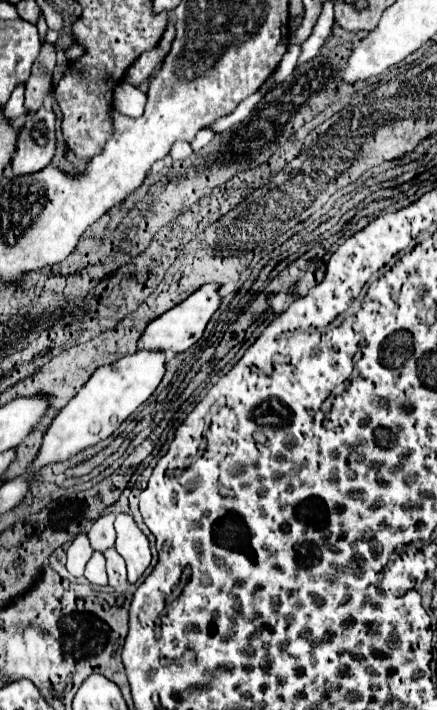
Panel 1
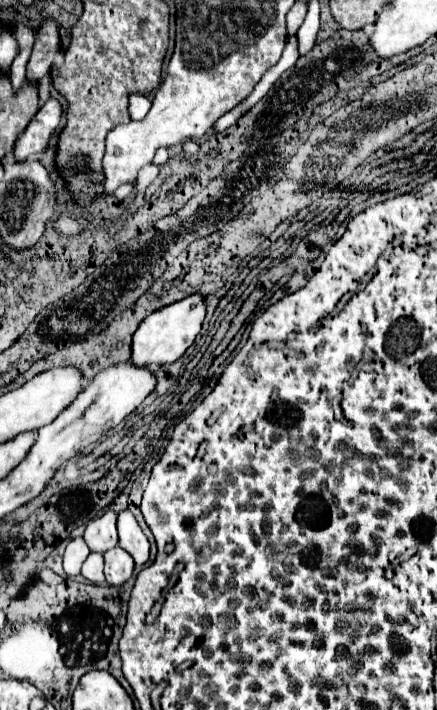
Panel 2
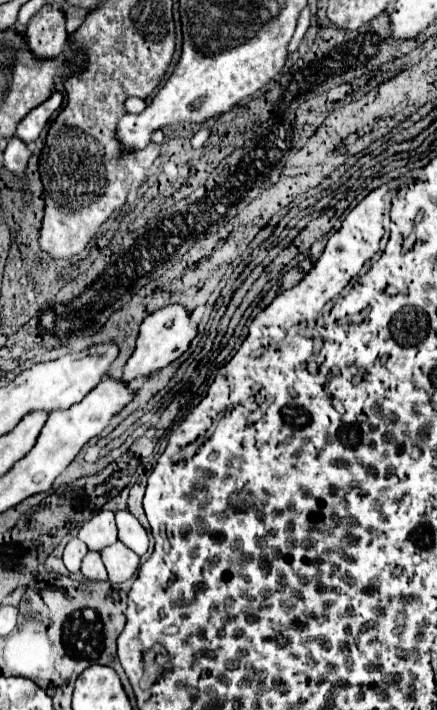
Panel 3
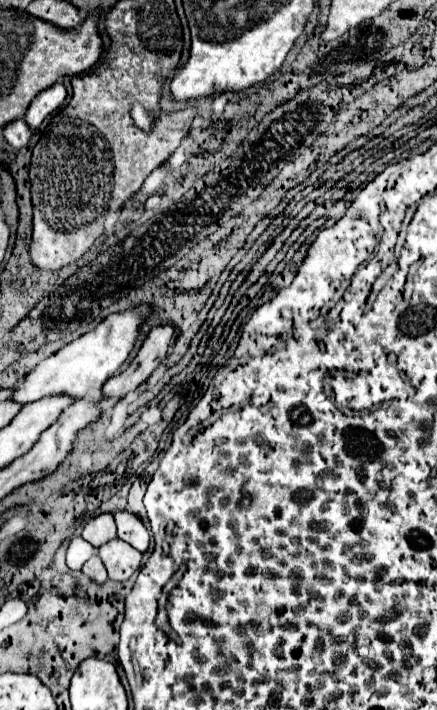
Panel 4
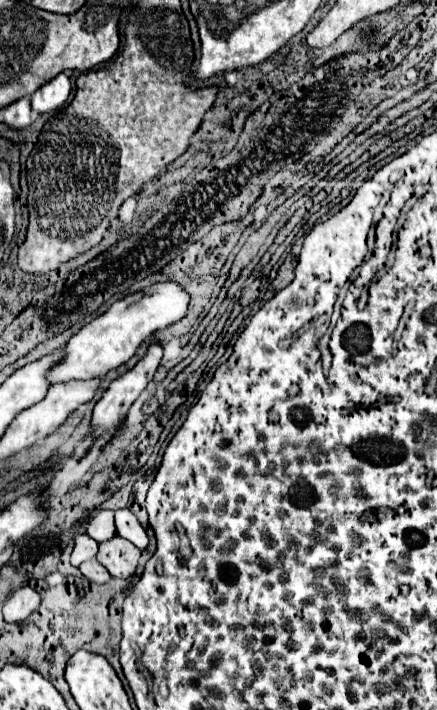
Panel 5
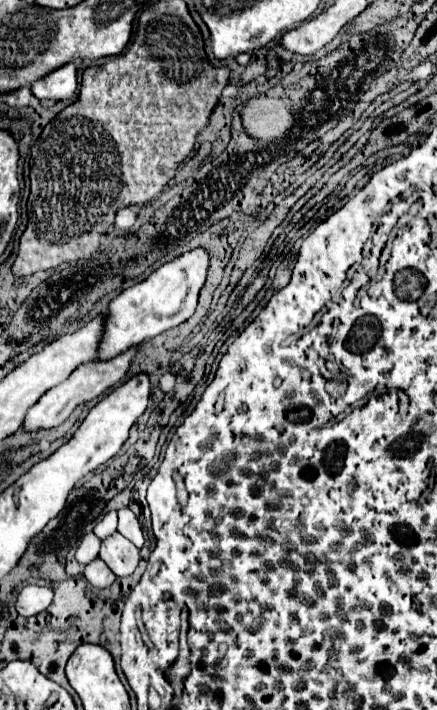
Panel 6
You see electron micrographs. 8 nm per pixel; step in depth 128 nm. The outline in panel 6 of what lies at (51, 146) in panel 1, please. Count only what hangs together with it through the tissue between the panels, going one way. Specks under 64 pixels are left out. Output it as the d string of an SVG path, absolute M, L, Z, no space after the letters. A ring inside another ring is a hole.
M68 62L32 84L32 94L38 100L68 100L78 88L76 64Z

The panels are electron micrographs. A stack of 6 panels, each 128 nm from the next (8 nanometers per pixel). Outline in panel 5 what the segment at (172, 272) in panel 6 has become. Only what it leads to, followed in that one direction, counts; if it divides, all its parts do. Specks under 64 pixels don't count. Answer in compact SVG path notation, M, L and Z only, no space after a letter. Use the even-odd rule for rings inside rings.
M174 280L156 282L140 292L116 300L104 314L94 318L76 336L68 340L64 362L48 374L50 382L56 384L72 378L88 380L88 378L108 374L110 370L128 362L148 336L182 320L188 312L188 304L190 304L190 294L182 284Z

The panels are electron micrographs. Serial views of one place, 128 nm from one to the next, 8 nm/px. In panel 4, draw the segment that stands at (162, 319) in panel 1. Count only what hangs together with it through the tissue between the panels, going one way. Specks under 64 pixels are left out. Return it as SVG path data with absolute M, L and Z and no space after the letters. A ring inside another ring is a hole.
M170 324L152 328L148 338L142 344L138 356L132 360L132 364L124 372L112 376L104 384L104 388L102 388L104 398L122 400L132 390L138 390L138 386L144 384L150 378L150 374L158 368L158 364L168 356L168 350L174 344L174 338L176 338L176 332Z

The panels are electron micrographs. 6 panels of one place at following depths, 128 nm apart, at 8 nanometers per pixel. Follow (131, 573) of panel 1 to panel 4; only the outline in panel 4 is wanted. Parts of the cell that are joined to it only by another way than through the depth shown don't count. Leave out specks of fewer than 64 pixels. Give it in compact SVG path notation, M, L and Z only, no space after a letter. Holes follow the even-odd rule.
M116 512L114 516L118 526L118 538L132 544L140 552L146 552L150 544L150 532L142 524L142 520L130 512Z

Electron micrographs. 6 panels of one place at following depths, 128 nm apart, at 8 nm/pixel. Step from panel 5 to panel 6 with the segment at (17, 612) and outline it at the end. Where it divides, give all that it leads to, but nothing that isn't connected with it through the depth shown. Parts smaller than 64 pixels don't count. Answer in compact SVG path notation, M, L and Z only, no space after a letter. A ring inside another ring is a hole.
M26 586L22 588L22 592L18 594L18 602L16 602L16 610L20 616L34 616L44 612L54 600L54 590L50 586Z

